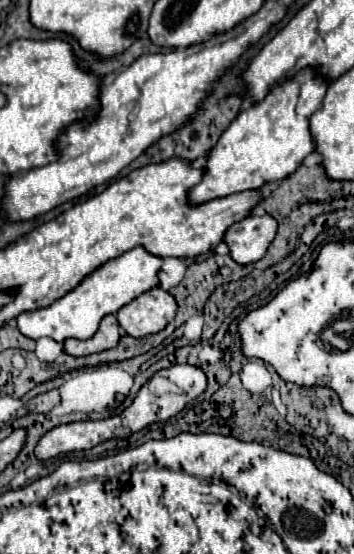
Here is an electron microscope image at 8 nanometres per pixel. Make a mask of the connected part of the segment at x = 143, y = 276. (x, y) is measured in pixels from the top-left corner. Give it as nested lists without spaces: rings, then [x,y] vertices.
[[[136,246],[112,260],[104,262],[100,268],[96,268],[92,274],[88,274],[76,288],[72,288],[66,296],[58,298],[50,306],[18,314],[16,316],[18,330],[32,340],[38,340],[42,336],[48,336],[56,342],[64,342],[66,338],[86,340],[86,338],[94,336],[102,316],[116,314],[130,300],[152,290],[154,286],[158,286],[160,266],[162,266],[160,256],[150,254],[144,246]]]

